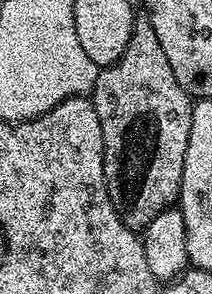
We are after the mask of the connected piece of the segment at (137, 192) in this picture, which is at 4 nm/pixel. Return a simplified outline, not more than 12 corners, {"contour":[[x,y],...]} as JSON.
{"contour":[[144,23],[90,99],[118,209],[173,208],[193,98]]}

